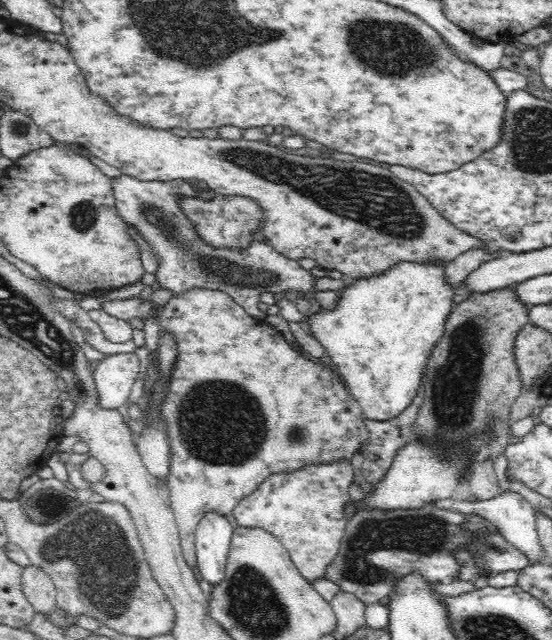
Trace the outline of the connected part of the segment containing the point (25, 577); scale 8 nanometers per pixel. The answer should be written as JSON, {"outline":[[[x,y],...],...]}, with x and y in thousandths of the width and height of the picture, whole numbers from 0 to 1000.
{"outline":[[[38,884],[38,925],[60,947],[62,958],[89,964],[100,952],[100,913],[85,895],[63,884]]]}

